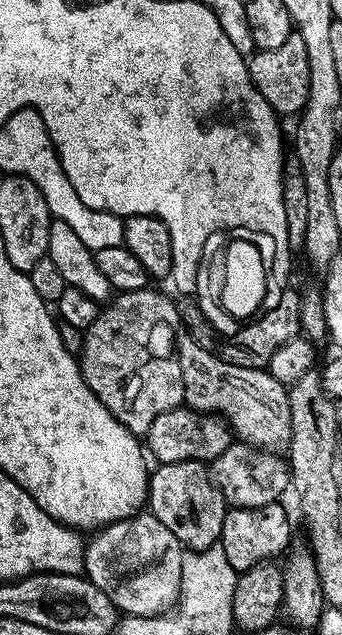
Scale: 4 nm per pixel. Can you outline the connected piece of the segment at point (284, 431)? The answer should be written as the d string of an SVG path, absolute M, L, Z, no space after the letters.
M185 335L176 342L176 354L182 365L184 404L200 413L212 413L224 419L238 442L262 451L277 451L291 435L289 390L265 369L248 369L219 359L216 352L204 349Z

